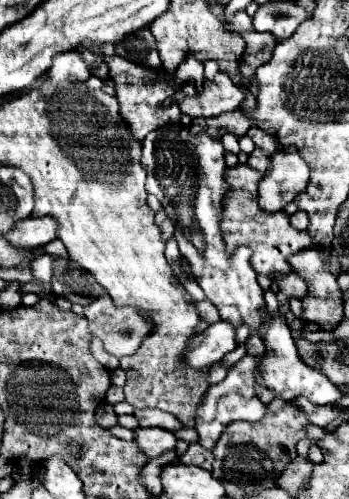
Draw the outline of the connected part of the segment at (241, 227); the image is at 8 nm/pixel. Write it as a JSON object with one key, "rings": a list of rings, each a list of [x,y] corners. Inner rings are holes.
{"rings":[[[236,164],[234,168],[224,170],[224,178],[230,186],[230,192],[224,198],[224,216],[220,220],[222,238],[226,242],[226,252],[234,254],[238,246],[248,246],[252,250],[252,266],[258,274],[288,274],[290,264],[288,258],[304,248],[314,248],[314,240],[308,232],[298,232],[290,226],[286,212],[264,212],[258,206],[258,182],[262,180],[262,172],[252,170],[246,164]]]}

